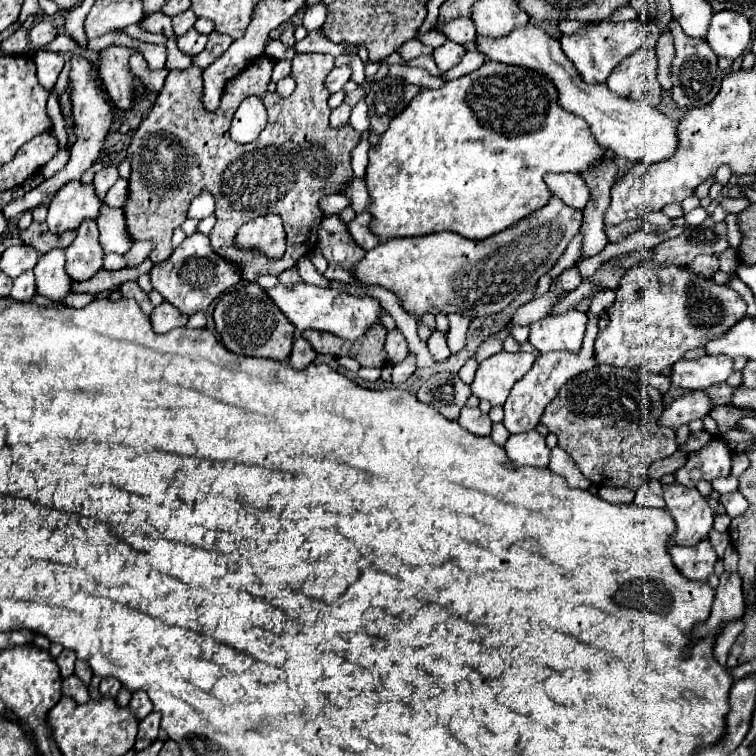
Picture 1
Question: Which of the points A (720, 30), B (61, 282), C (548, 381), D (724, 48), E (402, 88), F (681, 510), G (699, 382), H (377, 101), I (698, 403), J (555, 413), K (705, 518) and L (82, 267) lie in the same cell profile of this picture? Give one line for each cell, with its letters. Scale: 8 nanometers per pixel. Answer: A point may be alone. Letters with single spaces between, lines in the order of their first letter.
A D
B
C
E H
F K
G
I
J
L

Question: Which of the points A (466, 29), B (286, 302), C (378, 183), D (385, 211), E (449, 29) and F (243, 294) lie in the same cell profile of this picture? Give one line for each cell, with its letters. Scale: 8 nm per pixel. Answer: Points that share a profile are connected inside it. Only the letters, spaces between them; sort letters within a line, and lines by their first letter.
A E
B
C D
F

